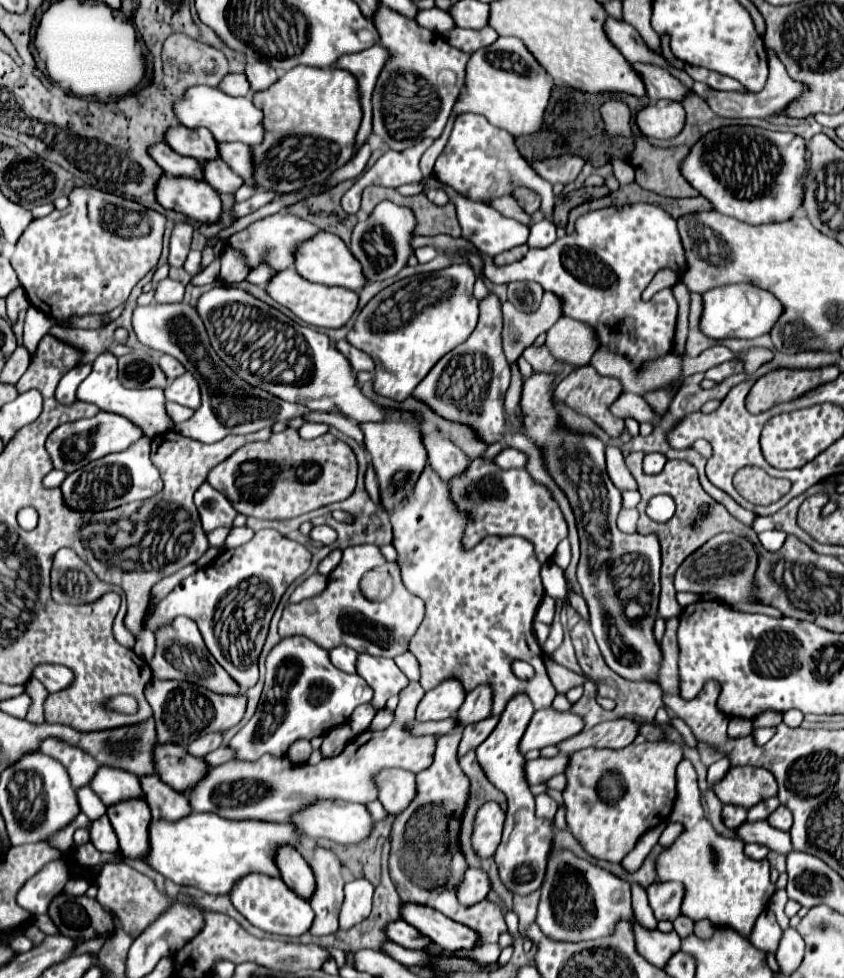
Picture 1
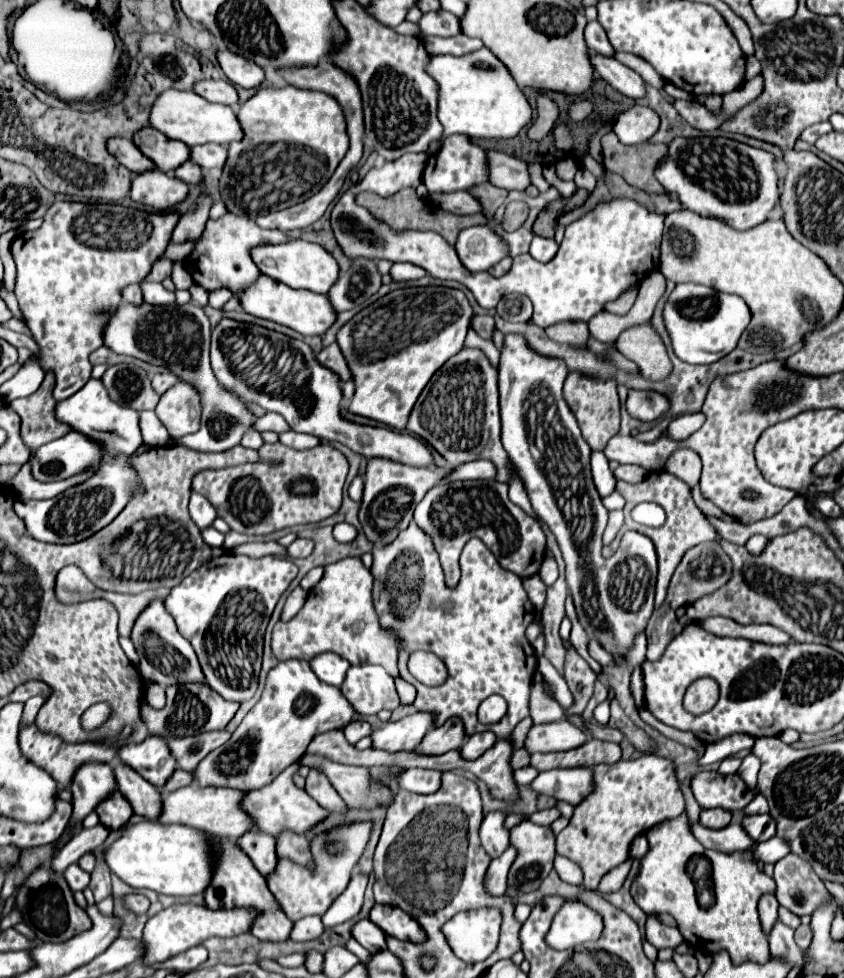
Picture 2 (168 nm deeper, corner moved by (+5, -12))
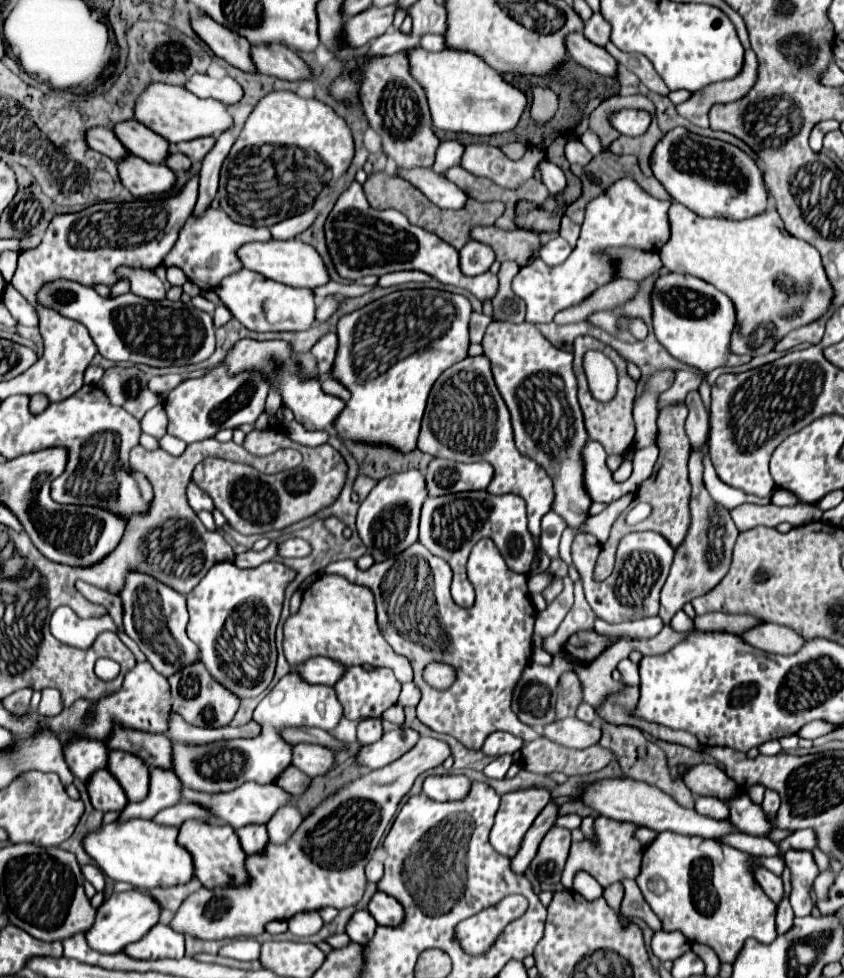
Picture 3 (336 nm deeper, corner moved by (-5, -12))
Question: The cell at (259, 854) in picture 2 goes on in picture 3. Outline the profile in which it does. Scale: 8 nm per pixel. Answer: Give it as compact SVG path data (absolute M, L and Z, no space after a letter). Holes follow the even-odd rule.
M246 826L238 830L238 838L242 842L242 848L246 854L262 854L270 842L268 832L264 826Z

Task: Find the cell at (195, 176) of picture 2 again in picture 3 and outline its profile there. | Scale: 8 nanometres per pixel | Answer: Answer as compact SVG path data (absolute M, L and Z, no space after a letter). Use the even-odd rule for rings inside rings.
M172 152L170 158L166 160L166 166L170 166L174 172L188 172L192 168L192 162L188 156L184 156L182 152Z

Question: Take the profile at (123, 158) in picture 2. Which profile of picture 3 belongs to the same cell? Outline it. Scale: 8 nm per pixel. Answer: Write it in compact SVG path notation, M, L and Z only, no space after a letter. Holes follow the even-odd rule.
M92 128L88 132L86 142L90 144L90 148L94 148L100 154L110 156L116 162L122 160L122 158L126 158L126 154L130 154L124 148L124 144L120 144L120 140L116 138L116 134L112 130L108 130L108 128Z

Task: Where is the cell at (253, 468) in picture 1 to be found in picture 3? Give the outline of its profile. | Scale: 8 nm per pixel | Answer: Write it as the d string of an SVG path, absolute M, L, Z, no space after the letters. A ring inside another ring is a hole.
M270 428L266 432L260 430L250 432L246 436L244 448L252 450L252 454L256 456L278 452L282 448L294 448L304 456L304 460L298 468L272 476L262 474L248 464L234 464L222 458L202 460L194 468L192 482L198 484L214 500L214 506L224 514L228 524L240 534L266 534L272 530L284 530L294 522L310 518L316 512L334 504L346 484L346 474L348 474L346 460L330 444L308 448L286 438L280 428Z

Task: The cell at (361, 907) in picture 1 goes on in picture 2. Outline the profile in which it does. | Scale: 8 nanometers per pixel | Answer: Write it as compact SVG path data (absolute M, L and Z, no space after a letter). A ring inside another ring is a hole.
M356 872L348 884L348 888L338 896L338 900L334 900L334 904L326 910L326 914L322 916L322 924L326 928L336 926L346 922L348 918L356 916L362 908L362 900L364 900L364 888L368 884L368 876L364 876L362 872Z

